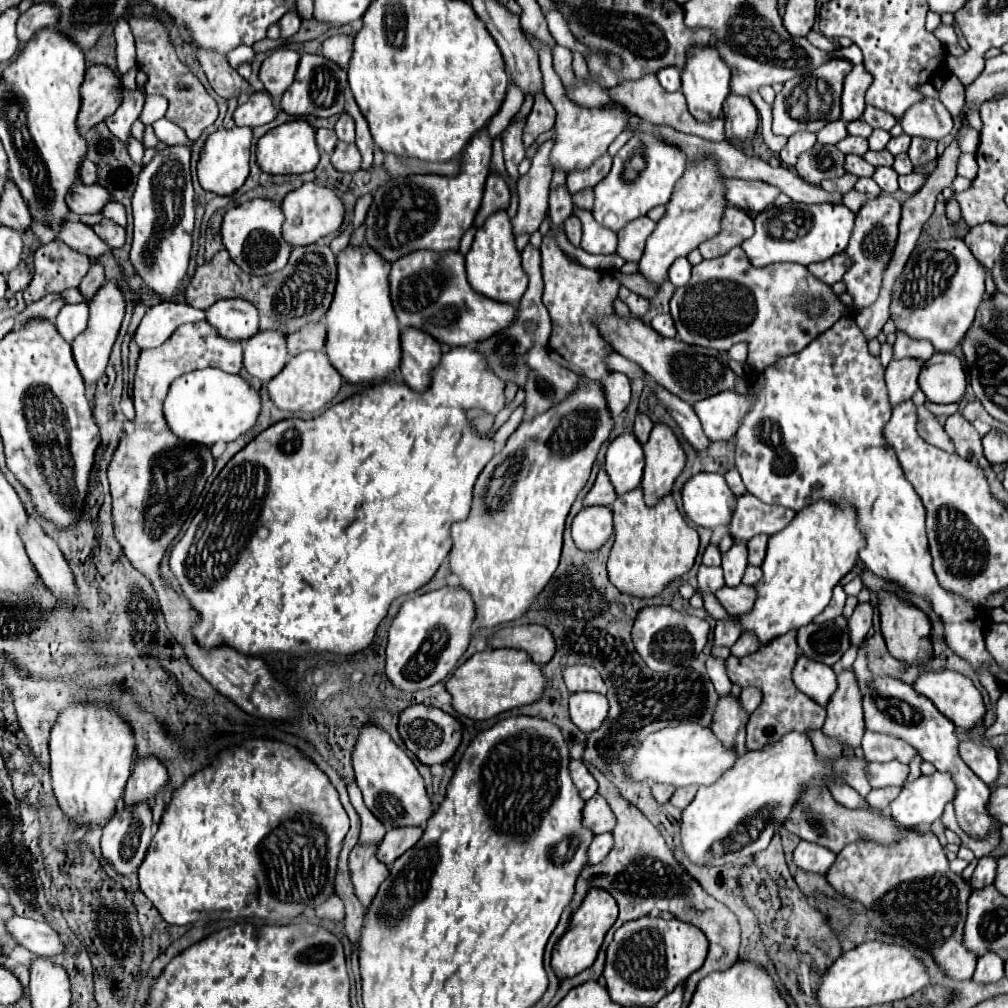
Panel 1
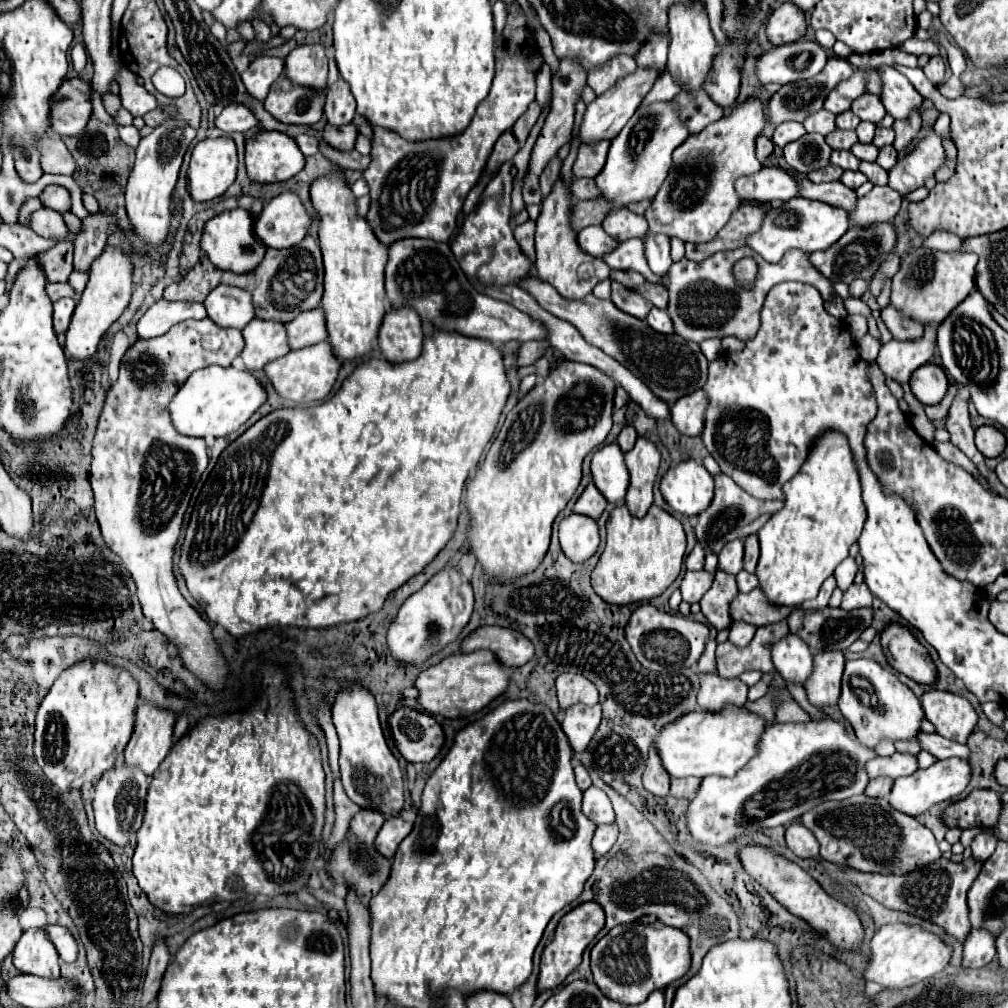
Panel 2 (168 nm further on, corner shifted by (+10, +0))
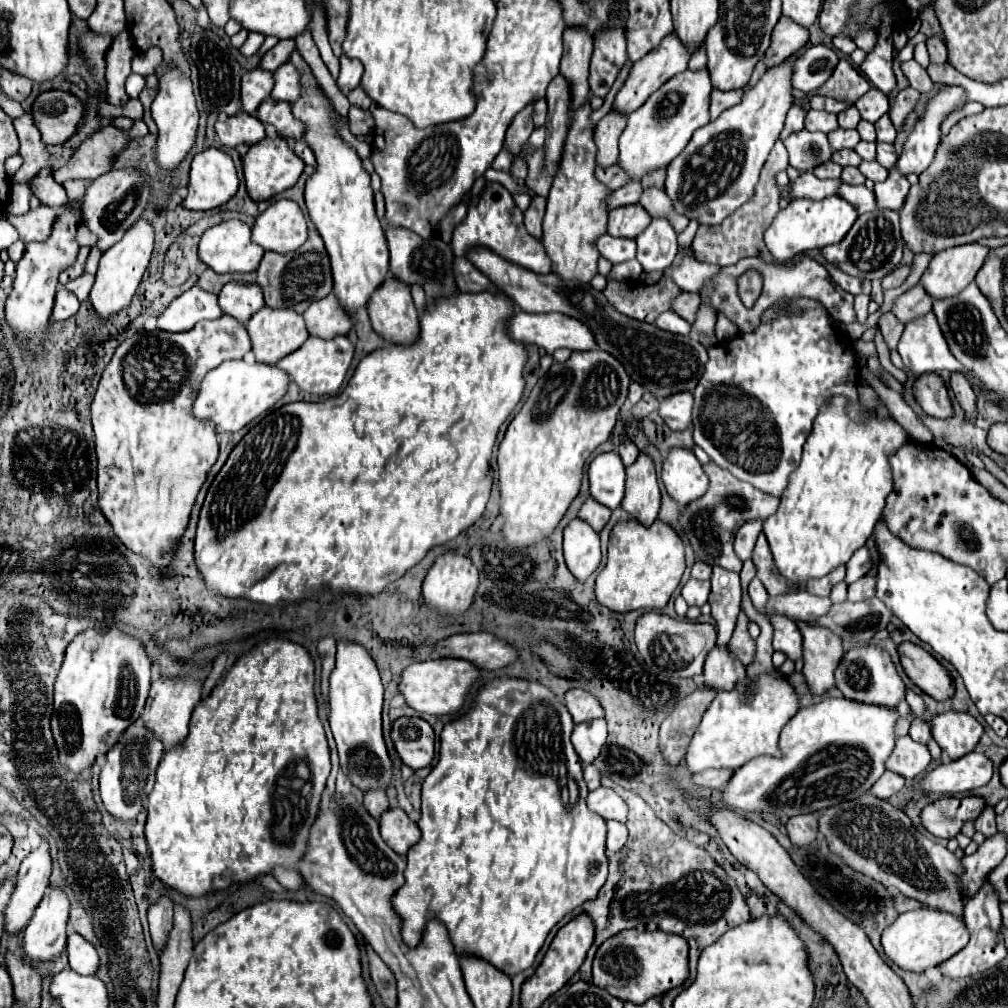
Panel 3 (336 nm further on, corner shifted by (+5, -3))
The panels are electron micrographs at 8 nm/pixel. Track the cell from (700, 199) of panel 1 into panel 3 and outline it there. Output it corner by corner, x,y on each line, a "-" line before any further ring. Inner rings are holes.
791,60
783,66
773,66
765,76
743,92
737,106
725,110
717,120
709,122
693,134
685,152
667,166
665,192
677,214
697,220
705,226
717,226
737,208
749,202
759,182
759,172
779,138
785,114
791,108
793,96
789,86

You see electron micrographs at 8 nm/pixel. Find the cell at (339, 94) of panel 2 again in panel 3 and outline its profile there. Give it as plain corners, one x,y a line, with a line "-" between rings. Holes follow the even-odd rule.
341,56
341,72
337,78
337,86
345,96
349,96
349,92
359,86
361,76
363,76
361,64
357,64
355,60
349,60
347,56

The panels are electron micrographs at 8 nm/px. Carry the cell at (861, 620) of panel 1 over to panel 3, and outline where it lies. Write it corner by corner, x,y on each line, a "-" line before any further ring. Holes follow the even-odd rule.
863,576
857,582
849,586
849,602
863,602
867,598
875,596
875,578
873,576

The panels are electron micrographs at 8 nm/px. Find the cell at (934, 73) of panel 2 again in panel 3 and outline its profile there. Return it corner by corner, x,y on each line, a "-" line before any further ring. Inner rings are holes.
929,38
927,40
927,50
931,56
933,64
945,64
947,62
947,48
939,38

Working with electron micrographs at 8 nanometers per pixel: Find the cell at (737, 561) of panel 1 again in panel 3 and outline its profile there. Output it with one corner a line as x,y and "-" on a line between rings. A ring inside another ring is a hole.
751,520
747,524
743,524
735,536
735,554
745,562
751,558
751,552
753,552
753,546
755,546
755,540
761,532
761,520

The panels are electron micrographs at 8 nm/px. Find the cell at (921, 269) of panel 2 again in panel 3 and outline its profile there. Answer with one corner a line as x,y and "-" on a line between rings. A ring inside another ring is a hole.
979,244
953,246
943,252
937,252
921,276
921,286
933,300
953,298
963,292
981,268
989,248

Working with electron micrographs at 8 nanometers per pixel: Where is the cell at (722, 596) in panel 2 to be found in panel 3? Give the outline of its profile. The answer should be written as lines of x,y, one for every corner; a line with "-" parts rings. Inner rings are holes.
707,464
703,466
703,470
711,482
709,492
701,496
701,500
687,506
687,510
681,514
681,524
695,550
695,558
705,560
711,566
741,572
741,560
737,560
737,554
733,552
735,532
749,520
767,520
769,516
773,516
773,512
777,512
779,508
779,498
737,480
731,472
719,468
717,464

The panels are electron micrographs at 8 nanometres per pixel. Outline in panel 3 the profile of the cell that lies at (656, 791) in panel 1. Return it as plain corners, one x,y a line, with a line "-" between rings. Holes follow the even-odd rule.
697,688
693,694
683,698
661,724
659,748
669,766
677,766
685,756
685,744
689,744
693,730
701,722
701,716
705,714
713,698
715,692
709,692
709,688

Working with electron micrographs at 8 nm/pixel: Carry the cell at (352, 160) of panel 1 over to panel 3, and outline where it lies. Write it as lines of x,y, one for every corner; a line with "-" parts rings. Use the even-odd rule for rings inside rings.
355,106
349,108
347,122
349,122
349,130
351,130
351,134
355,138
365,136
367,132
373,130
373,116
371,116
371,112
361,110
361,108
355,108

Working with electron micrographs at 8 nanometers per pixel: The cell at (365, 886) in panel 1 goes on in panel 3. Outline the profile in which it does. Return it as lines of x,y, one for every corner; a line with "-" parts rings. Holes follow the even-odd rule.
365,792
365,800
363,800
365,810
379,820
383,812
389,810
389,802
387,802
387,794
385,792

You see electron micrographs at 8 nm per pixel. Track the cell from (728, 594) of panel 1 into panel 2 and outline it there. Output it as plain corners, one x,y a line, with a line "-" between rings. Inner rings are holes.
760,587
750,593
738,593
730,603
730,615
734,621
742,619
758,627
784,621
790,611
792,609
776,609
776,605
768,605
768,599
764,597

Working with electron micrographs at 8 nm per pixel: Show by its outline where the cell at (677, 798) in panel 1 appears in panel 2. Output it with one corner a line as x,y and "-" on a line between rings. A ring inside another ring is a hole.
682,777
682,779
672,779
672,785
670,785
670,795
674,797
686,797
686,799
692,799
696,795
696,789
700,787
700,781
698,777

